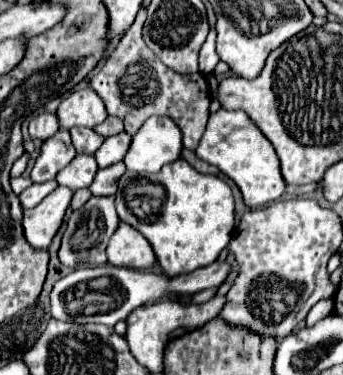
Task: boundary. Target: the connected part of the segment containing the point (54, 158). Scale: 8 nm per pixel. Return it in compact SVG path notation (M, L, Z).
M58 130L52 138L42 144L40 156L32 168L32 182L48 182L54 180L56 174L72 162L76 150L70 140L70 132Z

